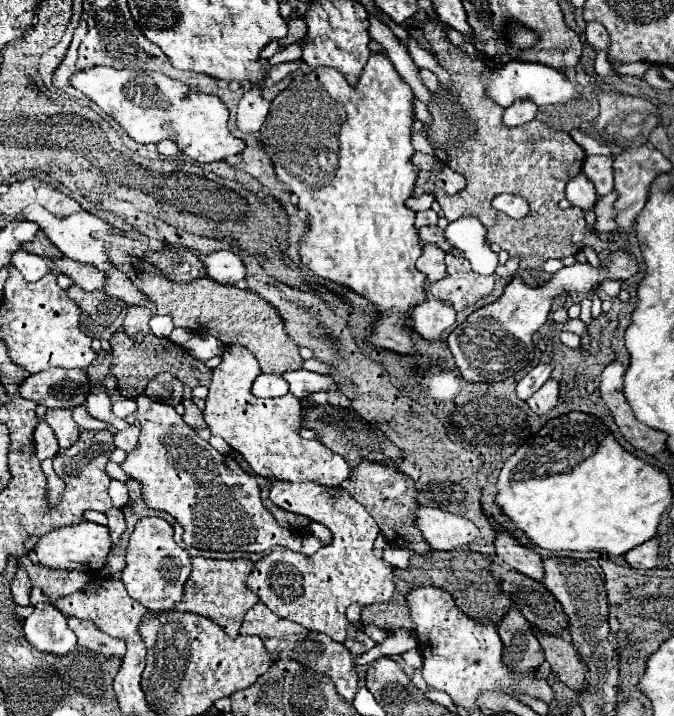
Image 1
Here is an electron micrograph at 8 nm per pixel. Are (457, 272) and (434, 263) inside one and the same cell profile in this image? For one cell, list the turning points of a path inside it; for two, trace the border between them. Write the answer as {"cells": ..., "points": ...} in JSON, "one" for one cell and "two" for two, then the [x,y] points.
{"cells":"two","points":[[426,286],[430,285],[431,283],[437,282],[438,280],[441,280],[446,275],[447,268],[445,265],[445,253]]}

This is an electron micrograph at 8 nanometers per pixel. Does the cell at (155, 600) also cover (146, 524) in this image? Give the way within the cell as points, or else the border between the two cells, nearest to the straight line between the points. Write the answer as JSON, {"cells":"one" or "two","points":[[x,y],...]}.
{"cells":"one","points":[[151,572],[153,562],[150,542]]}

